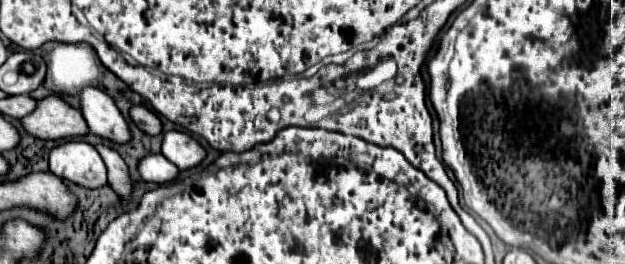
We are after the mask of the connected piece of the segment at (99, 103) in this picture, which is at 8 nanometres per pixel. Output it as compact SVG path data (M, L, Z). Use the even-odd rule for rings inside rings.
M83 87L79 93L81 113L89 131L117 143L129 141L129 127L115 101L97 87Z

